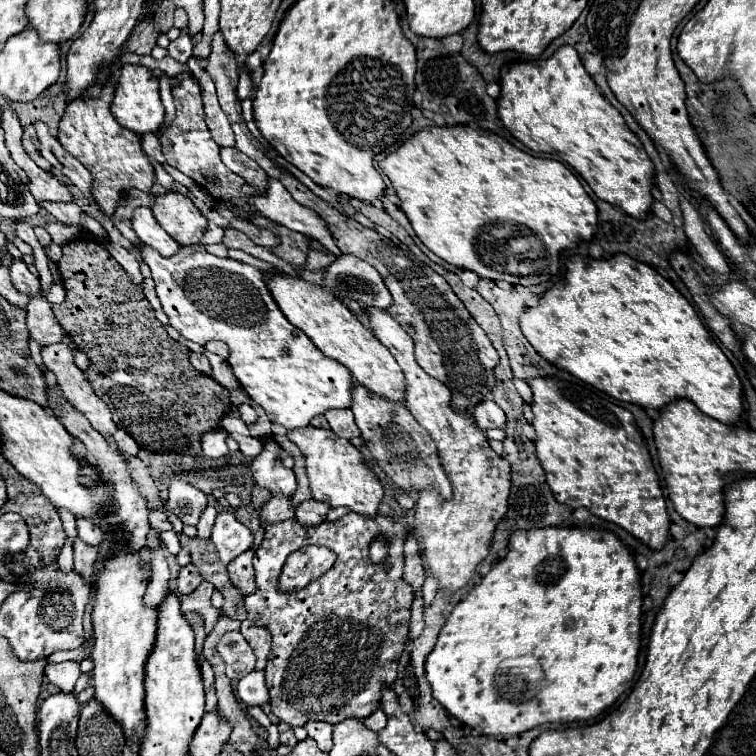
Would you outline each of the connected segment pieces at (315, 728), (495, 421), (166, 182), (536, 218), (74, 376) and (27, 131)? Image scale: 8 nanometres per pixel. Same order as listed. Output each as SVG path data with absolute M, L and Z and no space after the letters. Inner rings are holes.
M311 721L311 723L305 723L305 729L307 729L309 737L317 741L321 751L325 751L325 753L331 751L331 729L333 729L331 725L327 725L323 721Z
M493 401L479 403L479 407L475 407L475 411L471 415L475 419L475 425L483 431L485 429L495 429L495 427L505 427L505 413Z
M150 159L150 163L153 165L155 171L155 183L161 185L166 190L173 189L173 178L163 169L163 166L158 161Z
M453 125L453 127L425 127L421 131L417 131L411 139L407 139L397 151L389 153L383 161L379 161L379 167L383 169L383 173L391 179L399 199L401 199L401 209L405 211L405 215L409 217L415 235L443 261L457 265L461 269L471 269L475 271L479 277L491 279L491 281L507 281L511 285L531 285L531 283L541 283L547 281L551 275L555 275L559 271L559 251L561 249L569 249L569 247L577 247L583 241L591 241L595 231L597 231L597 207L593 203L593 199L585 193L583 185L579 183L579 179L571 173L571 169L567 165L563 165L557 159L545 159L545 157L533 157L521 149L517 149L515 145L511 145L509 141L501 139L499 135L485 131L485 129L471 129L467 125Z
M63 343L49 345L49 347L43 347L41 355L43 355L45 367L57 377L57 383L59 383L63 395L67 397L67 401L79 413L83 413L89 419L91 427L97 429L103 437L111 435L117 429L111 419L111 411L93 393L91 385L87 383L85 373L79 367L75 367L69 347Z
M27 125L27 127L23 129L23 139L21 139L21 143L23 143L23 149L27 151L27 155L29 155L41 169L45 169L45 171L51 169L51 163L45 161L45 159L41 157L41 153L37 151L37 149L39 149L39 141L37 141L37 137L35 137L35 127L33 127L33 125Z

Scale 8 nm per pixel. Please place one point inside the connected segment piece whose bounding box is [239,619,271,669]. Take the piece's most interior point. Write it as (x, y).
(260, 640)

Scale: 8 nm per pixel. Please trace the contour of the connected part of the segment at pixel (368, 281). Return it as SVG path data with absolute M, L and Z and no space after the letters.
M343 255L323 271L321 287L339 299L353 299L367 307L389 307L393 303L379 273L365 261Z

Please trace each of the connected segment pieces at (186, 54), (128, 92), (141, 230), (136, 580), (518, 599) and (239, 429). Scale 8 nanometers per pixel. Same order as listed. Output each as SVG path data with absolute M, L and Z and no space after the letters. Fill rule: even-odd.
M181 31L181 35L175 41L171 41L167 47L169 55L181 63L185 63L191 57L191 49L193 49L193 45L191 45L191 39L187 37L187 31Z
M123 65L121 79L115 85L111 113L125 129L135 131L137 135L151 133L151 131L155 133L165 119L165 109L163 109L163 103L159 97L159 79L153 77L153 73L143 65Z
M137 207L133 211L133 229L139 235L139 239L153 247L161 257L171 257L175 251L179 251L179 243L169 237L169 233L155 221L151 207Z
M121 547L115 551L115 559L107 563L107 569L99 575L95 581L97 585L97 599L93 607L93 635L95 635L95 647L91 653L93 667L93 687L95 687L95 701L103 705L109 717L113 717L121 729L125 739L129 741L133 735L143 741L145 727L147 727L147 715L145 715L145 689L143 689L143 663L147 659L147 651L151 651L151 643L155 641L155 609L149 609L143 605L143 593L147 589L147 577L145 569L139 567L137 551L131 553L129 547Z
M541 527L529 531L513 531L509 535L509 553L505 555L505 559L501 559L481 579L481 583L473 587L473 591L451 611L439 633L435 649L429 653L425 661L425 673L431 681L433 697L447 709L449 715L457 717L461 723L477 729L483 735L493 735L503 739L509 735L521 735L523 731L543 723L553 723L553 721L569 723L569 721L585 721L597 717L599 713L609 709L625 691L633 687L637 673L637 657L641 647L641 603L643 603L643 595L641 595L641 575L637 563L617 535L609 531L605 531L603 535L603 531L579 529L579 527Z
M223 417L223 429L227 433L239 433L239 435L247 435L247 425L237 419L237 417Z

